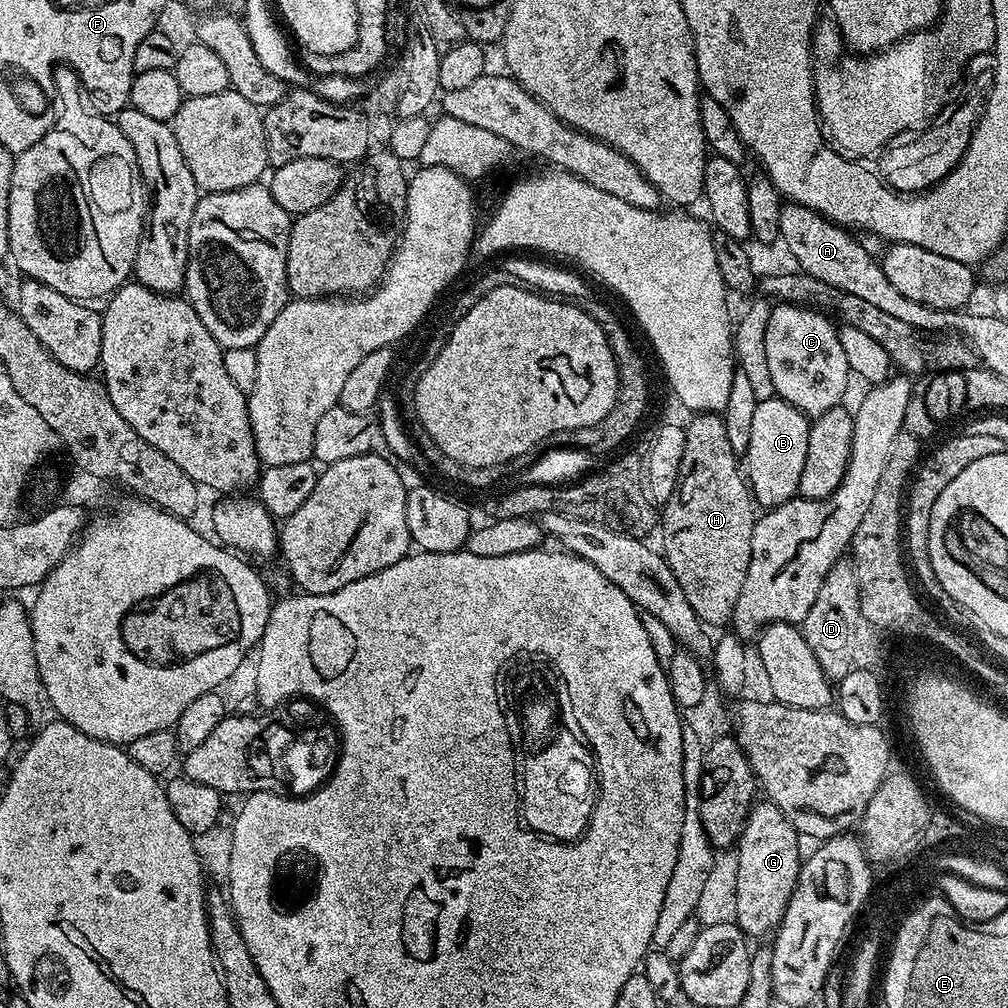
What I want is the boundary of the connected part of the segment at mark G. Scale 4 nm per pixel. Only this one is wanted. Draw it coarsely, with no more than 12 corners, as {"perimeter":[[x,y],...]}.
{"perimeter":[[767,798],[734,848],[735,923],[780,927],[802,863],[800,833]]}

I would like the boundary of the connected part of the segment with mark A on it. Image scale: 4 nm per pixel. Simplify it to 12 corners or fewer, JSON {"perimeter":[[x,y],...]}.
{"perimeter":[[786,202],[779,239],[799,271],[915,329],[948,309],[899,293],[845,227]]}

